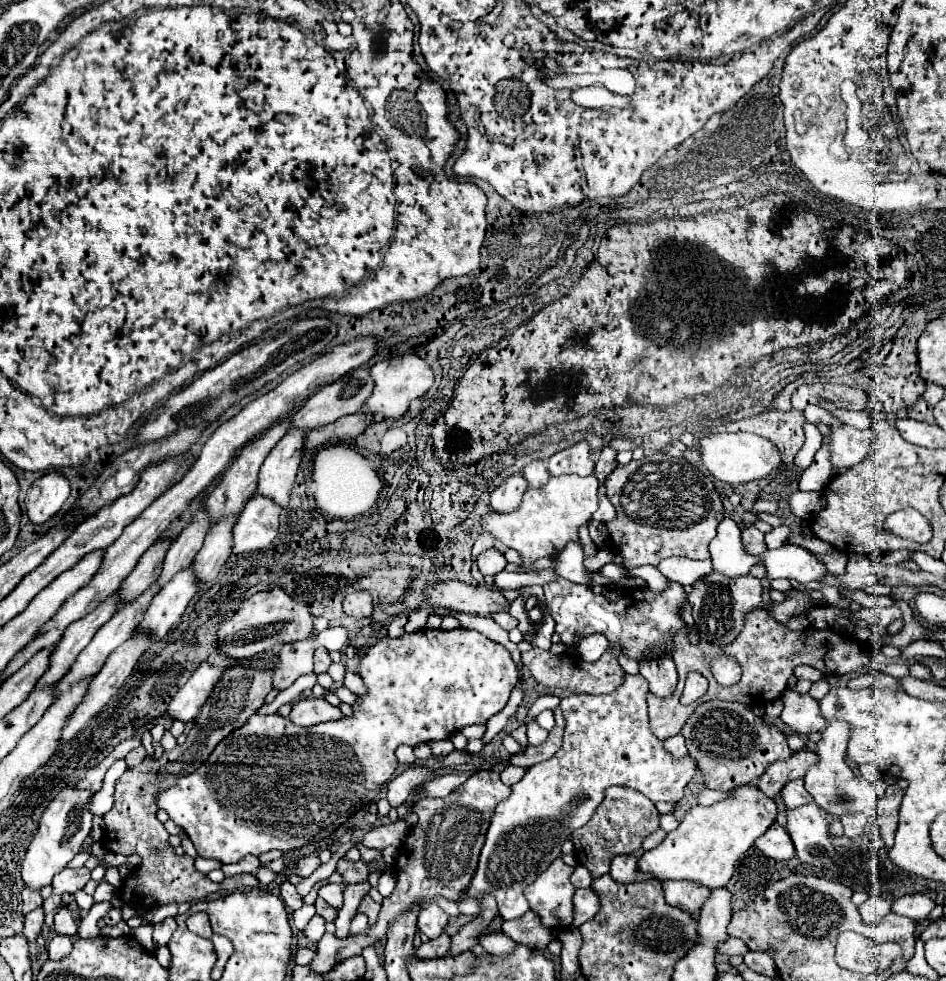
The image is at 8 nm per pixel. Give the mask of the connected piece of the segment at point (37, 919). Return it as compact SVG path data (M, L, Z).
M37 907L37 909L33 909L33 911L29 911L27 915L25 915L25 929L23 929L23 935L25 935L25 939L29 941L29 943L33 943L35 939L37 939L37 935L41 933L41 927L43 927L43 909L41 907Z

